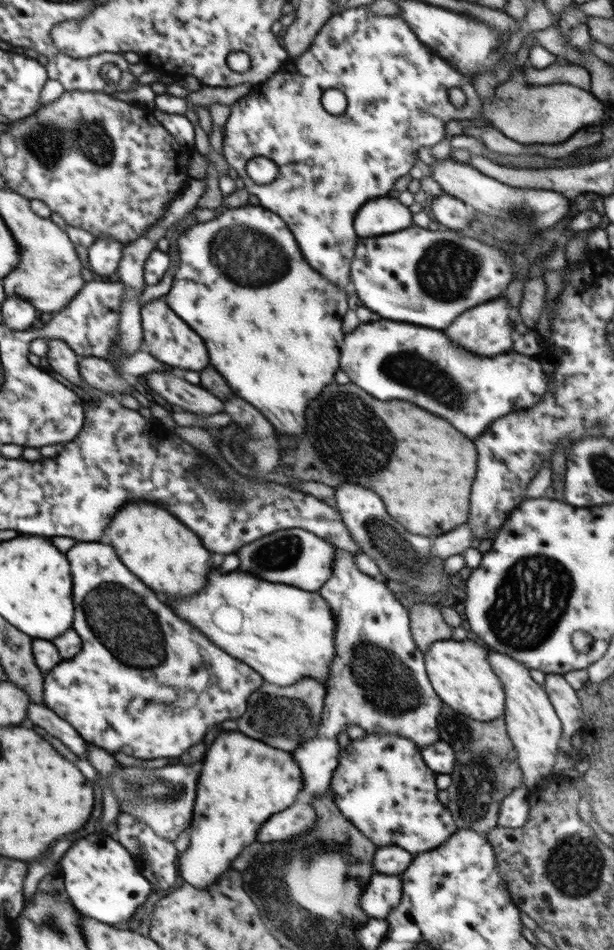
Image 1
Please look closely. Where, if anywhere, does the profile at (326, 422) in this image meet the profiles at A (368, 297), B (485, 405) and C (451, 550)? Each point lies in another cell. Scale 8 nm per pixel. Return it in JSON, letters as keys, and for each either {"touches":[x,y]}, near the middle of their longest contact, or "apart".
{"A":"apart","B":{"touches":[415,405]},"C":{"touches":[450,530]}}

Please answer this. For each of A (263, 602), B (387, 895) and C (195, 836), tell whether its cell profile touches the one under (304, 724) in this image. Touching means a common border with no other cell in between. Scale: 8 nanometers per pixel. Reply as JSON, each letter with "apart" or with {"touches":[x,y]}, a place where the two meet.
{"A":{"touches":[297,681]},"B":"apart","C":{"touches":[269,744]}}

